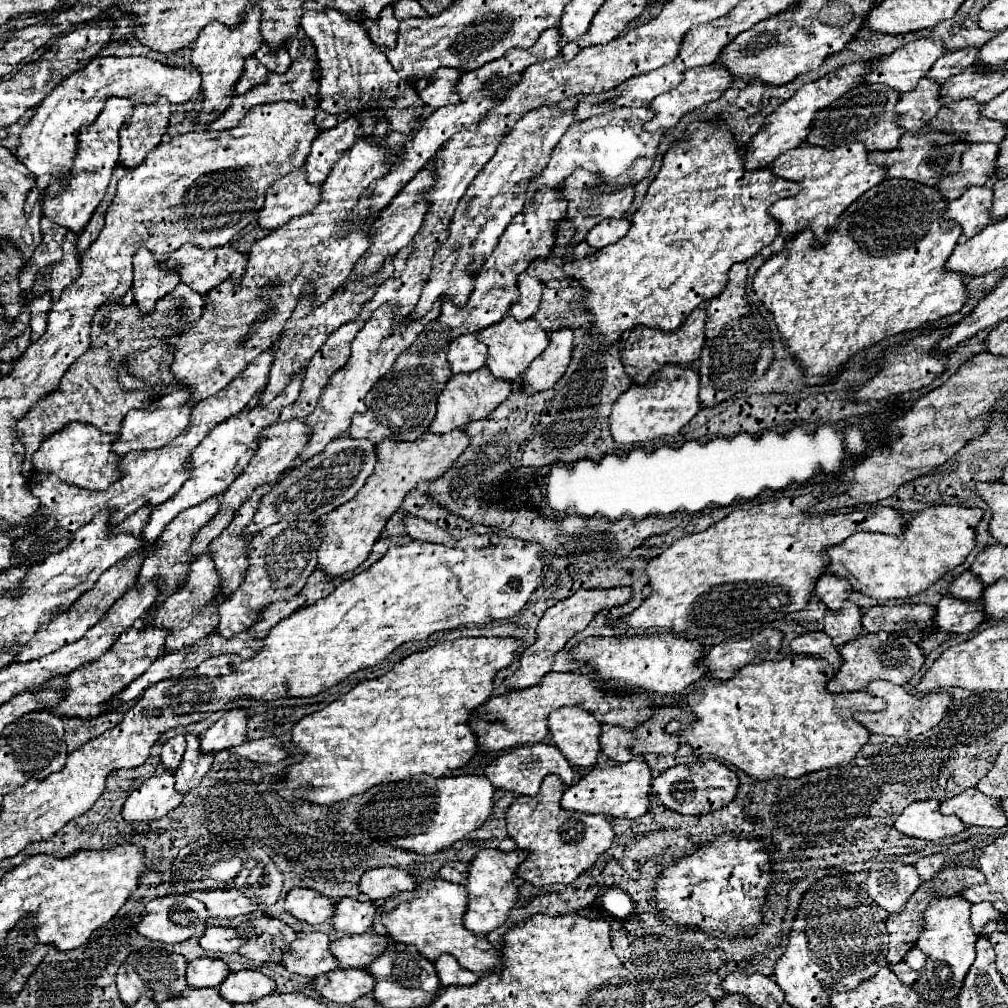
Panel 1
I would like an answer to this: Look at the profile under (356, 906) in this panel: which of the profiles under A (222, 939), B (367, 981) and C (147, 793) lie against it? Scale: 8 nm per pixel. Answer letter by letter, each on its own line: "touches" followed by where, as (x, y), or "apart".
A: apart
B: apart
C: apart

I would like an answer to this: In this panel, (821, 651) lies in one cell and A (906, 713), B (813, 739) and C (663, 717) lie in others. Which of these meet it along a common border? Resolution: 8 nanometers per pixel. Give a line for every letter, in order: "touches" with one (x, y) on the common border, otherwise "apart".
A: apart
B: touches (817, 657)
C: apart

